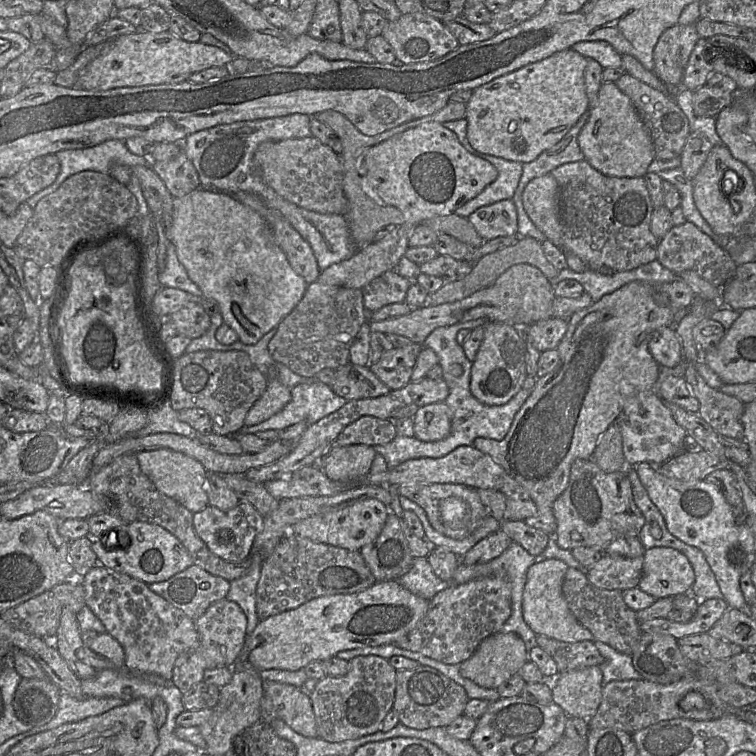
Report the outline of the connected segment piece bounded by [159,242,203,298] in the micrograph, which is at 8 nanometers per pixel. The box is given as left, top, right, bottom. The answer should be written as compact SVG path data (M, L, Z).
M169 242L167 246L166 262L159 274L162 287L178 288L202 298L202 290L189 278L186 269L178 260L175 247Z

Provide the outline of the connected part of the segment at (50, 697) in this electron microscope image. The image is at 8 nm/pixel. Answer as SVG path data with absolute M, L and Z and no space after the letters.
M22 678L12 706L17 718L34 728L48 723L55 716L61 694L51 680Z

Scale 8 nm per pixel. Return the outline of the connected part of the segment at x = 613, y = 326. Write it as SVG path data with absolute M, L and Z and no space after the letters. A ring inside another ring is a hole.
M680 277L665 284L662 292L646 282L635 280L576 311L568 319L567 331L557 347L558 364L551 372L536 378L534 388L515 414L505 437L501 440L474 439L472 445L475 448L490 455L529 493L537 514L524 520L528 526L554 536L557 524L553 503L568 485L572 463L576 459L592 459L599 436L617 419L629 397L641 391L656 391L661 366L648 349L650 336L660 327L674 325L675 311L688 308L695 297L692 288Z

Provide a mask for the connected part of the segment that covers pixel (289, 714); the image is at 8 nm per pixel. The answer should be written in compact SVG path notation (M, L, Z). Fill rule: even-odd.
M267 681L265 682L265 695L271 700L276 717L305 737L318 737L310 695L302 688Z

